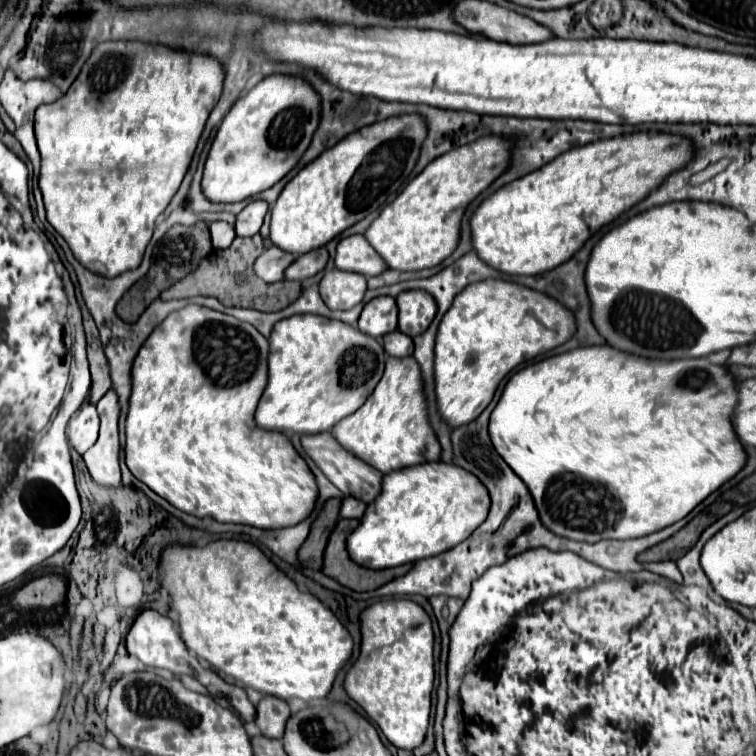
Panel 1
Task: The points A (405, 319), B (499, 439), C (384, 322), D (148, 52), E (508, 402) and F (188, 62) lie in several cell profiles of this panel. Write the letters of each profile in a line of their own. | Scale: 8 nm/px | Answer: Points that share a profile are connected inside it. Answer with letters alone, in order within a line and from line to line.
A
B E
C
D F

